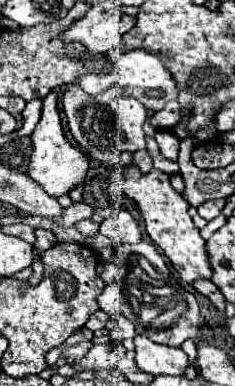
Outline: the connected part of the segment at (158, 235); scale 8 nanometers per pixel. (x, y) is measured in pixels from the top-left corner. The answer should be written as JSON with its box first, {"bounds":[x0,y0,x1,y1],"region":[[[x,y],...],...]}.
{"bounds":[111,165,213,283],"region":[[[127,165],[111,173],[111,187],[121,187],[127,197],[131,197],[145,219],[145,229],[151,241],[167,255],[177,273],[185,283],[193,283],[195,279],[211,279],[213,267],[209,263],[209,253],[205,249],[205,239],[199,235],[199,229],[193,225],[191,215],[187,213],[189,203],[181,199],[181,195],[171,187],[169,175],[157,169],[149,173],[141,173],[137,167]]]}

